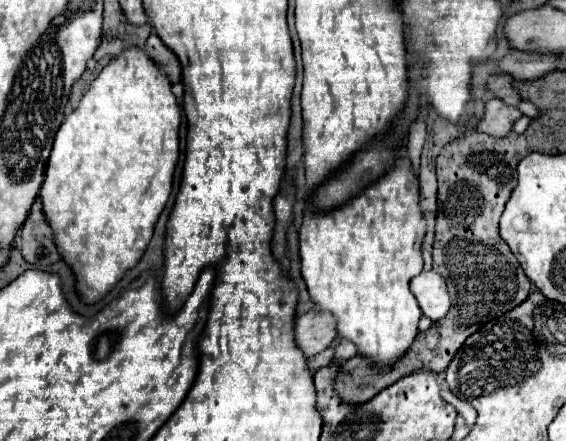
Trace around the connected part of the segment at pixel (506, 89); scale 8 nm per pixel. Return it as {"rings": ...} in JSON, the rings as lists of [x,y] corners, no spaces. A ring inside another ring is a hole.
{"rings":[[[500,74],[500,76],[494,76],[488,80],[488,88],[496,98],[502,98],[506,104],[518,106],[522,102],[522,98],[520,98],[520,92],[514,90],[512,82],[514,82],[514,78],[510,74]]]}

